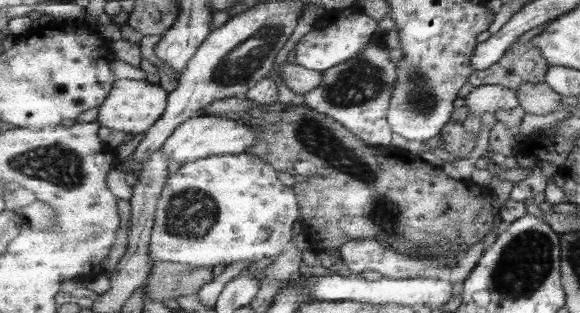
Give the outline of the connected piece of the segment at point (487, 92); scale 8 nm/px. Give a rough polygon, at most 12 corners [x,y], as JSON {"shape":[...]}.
{"shape":[[479,85],[465,96],[468,114],[519,106],[515,92]]}

